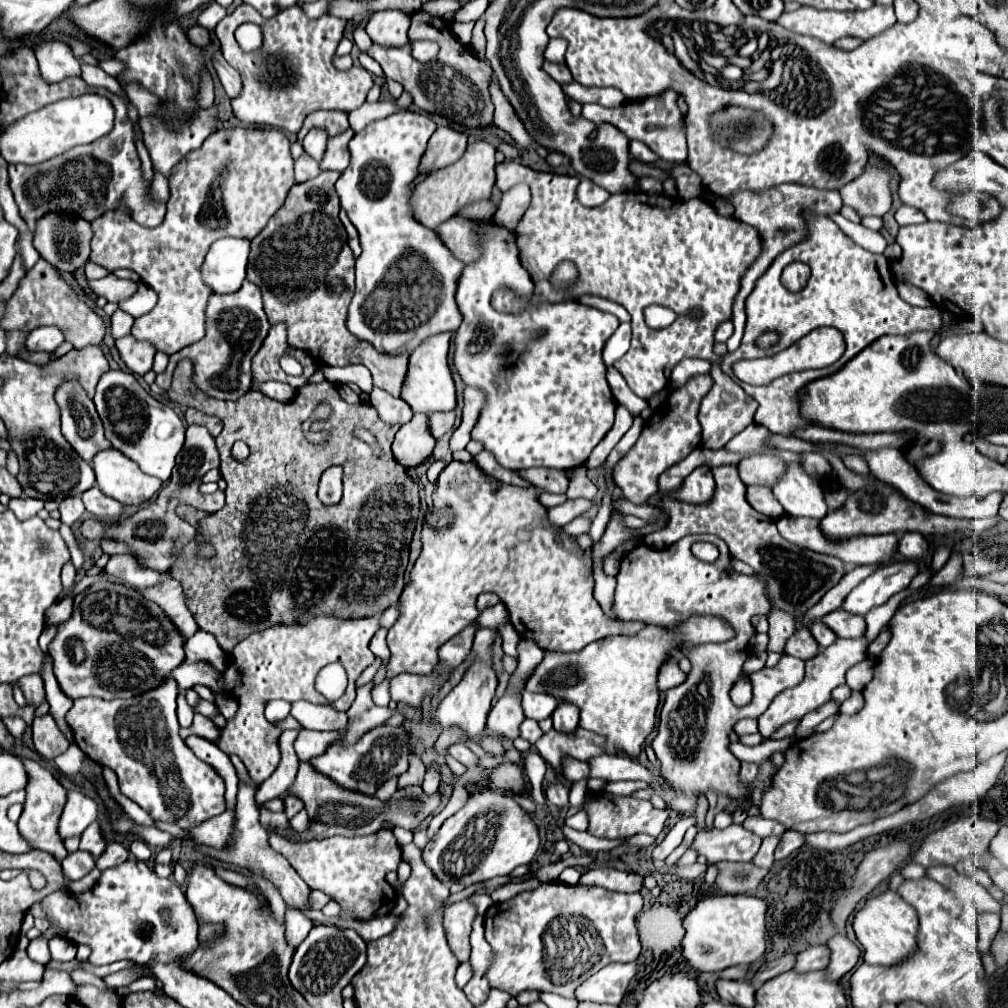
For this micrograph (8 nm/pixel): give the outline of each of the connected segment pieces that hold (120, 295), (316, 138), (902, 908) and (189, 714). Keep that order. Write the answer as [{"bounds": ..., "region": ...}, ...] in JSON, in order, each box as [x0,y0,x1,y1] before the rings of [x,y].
[{"bounds":[88,274,138,302],"region":[[[108,274],[106,278],[100,278],[100,280],[90,280],[88,286],[92,288],[94,294],[104,296],[108,302],[122,302],[122,300],[130,298],[138,290],[136,282],[120,280],[114,274]]]},{"bounds":[304,128,328,160],"region":[[[312,128],[306,138],[304,138],[304,150],[314,158],[314,160],[322,160],[324,156],[324,150],[326,150],[326,142],[328,142],[328,136],[322,128]]]},{"bounds":[854,890,918,966],"region":[[[886,890],[874,898],[868,898],[864,908],[854,916],[854,932],[858,942],[864,948],[866,964],[882,964],[892,966],[902,962],[910,952],[916,950],[916,934],[918,934],[918,916],[910,904],[898,896],[898,892]]]},{"bounds":[177,694,194,728],"region":[[[178,694],[177,697],[177,717],[182,728],[190,728],[192,726],[192,718],[194,718],[194,710],[190,708],[184,695]]]}]

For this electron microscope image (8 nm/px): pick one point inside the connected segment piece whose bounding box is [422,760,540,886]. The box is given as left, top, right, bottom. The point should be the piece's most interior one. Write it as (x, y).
(490, 835)

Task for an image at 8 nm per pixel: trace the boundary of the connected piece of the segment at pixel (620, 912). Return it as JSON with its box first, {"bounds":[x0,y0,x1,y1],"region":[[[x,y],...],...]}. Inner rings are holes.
{"bounds":[486,882,642,998],"region":[[[542,882],[536,890],[526,890],[508,902],[494,904],[486,912],[486,940],[492,946],[494,960],[486,970],[490,988],[518,996],[522,990],[556,992],[574,998],[574,990],[594,972],[612,962],[634,962],[640,954],[640,938],[636,918],[642,912],[642,894],[610,892],[600,886],[568,886],[562,882]],[[552,932],[558,952],[552,956]]]}

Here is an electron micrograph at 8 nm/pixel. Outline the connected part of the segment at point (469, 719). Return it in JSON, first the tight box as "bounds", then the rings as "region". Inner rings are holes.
{"bounds":[434,628,498,738],"region":[[[480,628],[476,632],[474,648],[472,648],[476,658],[474,658],[472,666],[464,672],[462,680],[452,688],[452,692],[440,702],[438,710],[434,710],[434,720],[442,728],[446,728],[446,726],[460,726],[468,734],[468,738],[476,738],[484,730],[486,716],[490,712],[490,702],[492,702],[494,690],[498,686],[498,678],[496,678],[496,672],[492,668],[492,644],[494,644],[496,636],[498,636],[498,630]]]}

